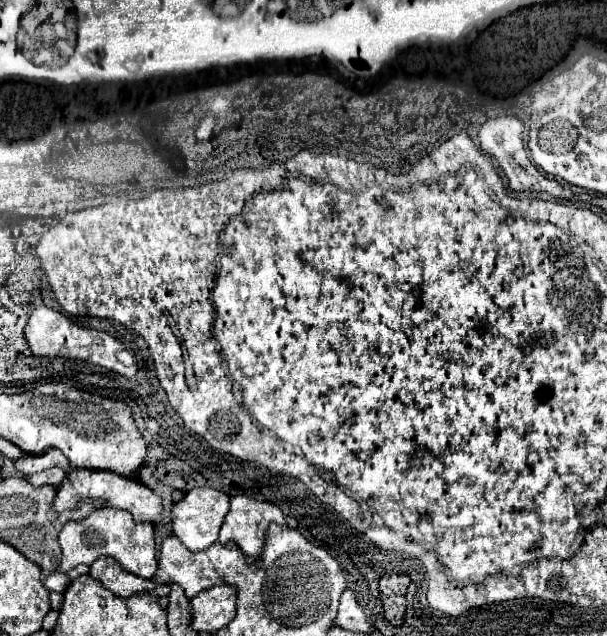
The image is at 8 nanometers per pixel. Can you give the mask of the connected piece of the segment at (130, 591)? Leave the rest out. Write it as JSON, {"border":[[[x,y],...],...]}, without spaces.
{"border":[[[99,558],[91,564],[91,578],[103,584],[103,588],[111,590],[119,598],[129,598],[137,594],[153,594],[153,596],[167,596],[169,587],[166,584],[157,584],[153,580],[143,580],[139,576],[131,576],[127,570],[117,564],[115,558]]]}

